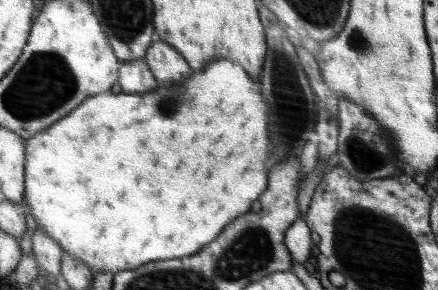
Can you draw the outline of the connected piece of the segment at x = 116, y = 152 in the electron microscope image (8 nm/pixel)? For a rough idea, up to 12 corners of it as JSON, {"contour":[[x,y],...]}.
{"contour":[[230,57],[27,138],[92,273],[196,253],[270,183]]}

